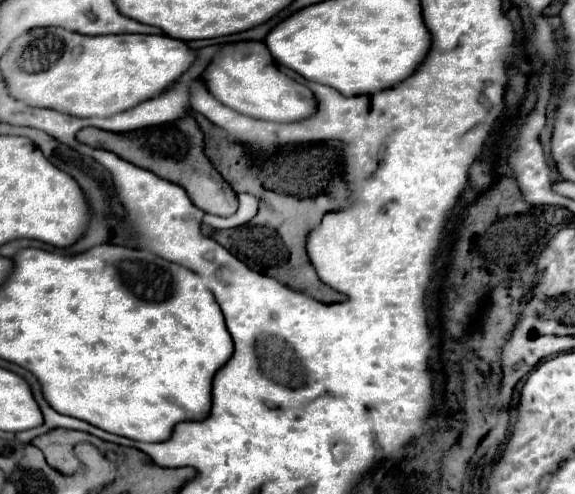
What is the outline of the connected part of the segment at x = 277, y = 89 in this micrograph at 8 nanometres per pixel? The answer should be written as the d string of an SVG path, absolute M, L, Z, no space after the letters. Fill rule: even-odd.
M239 41L223 45L205 67L201 79L217 101L255 119L291 123L315 113L313 93L277 69L263 41Z

